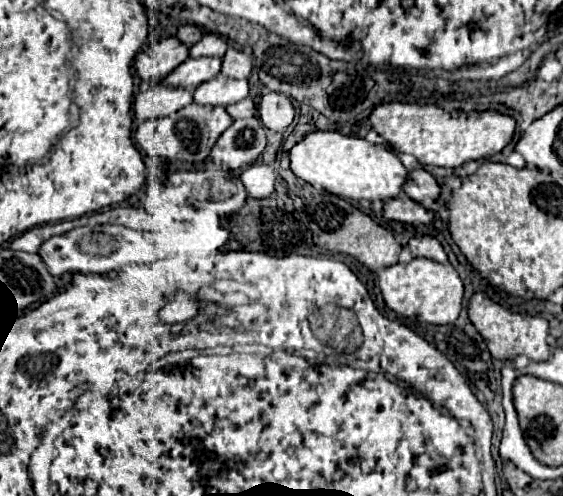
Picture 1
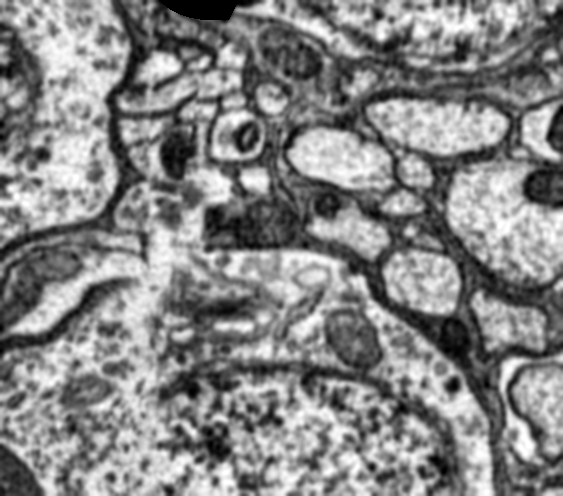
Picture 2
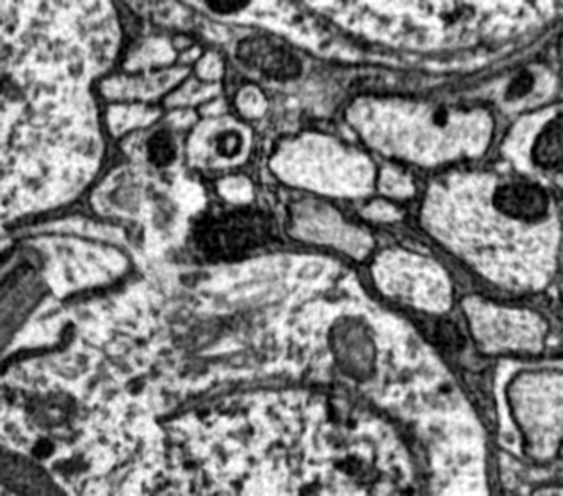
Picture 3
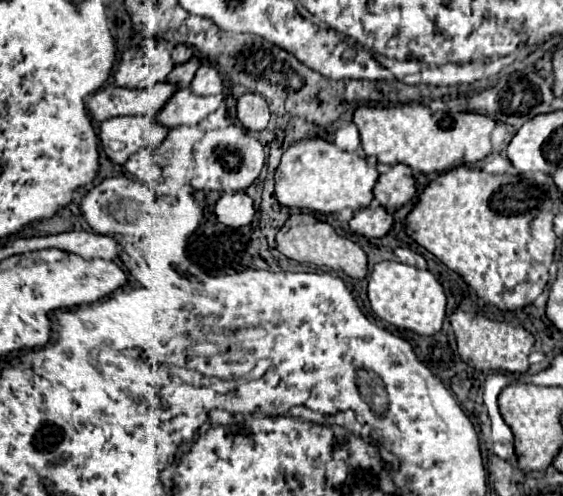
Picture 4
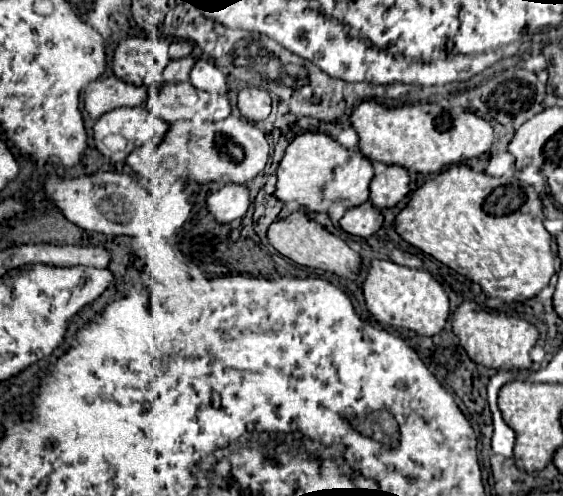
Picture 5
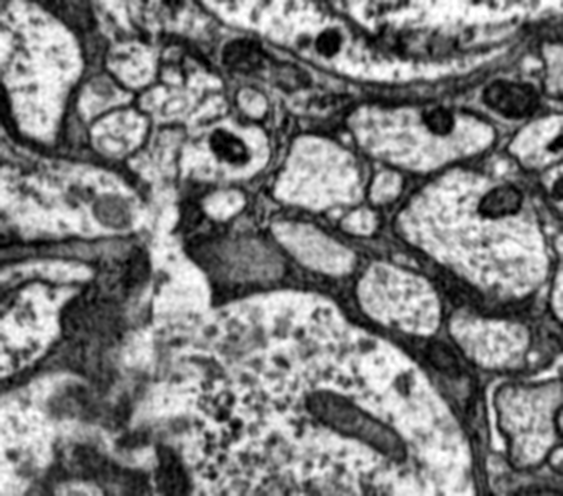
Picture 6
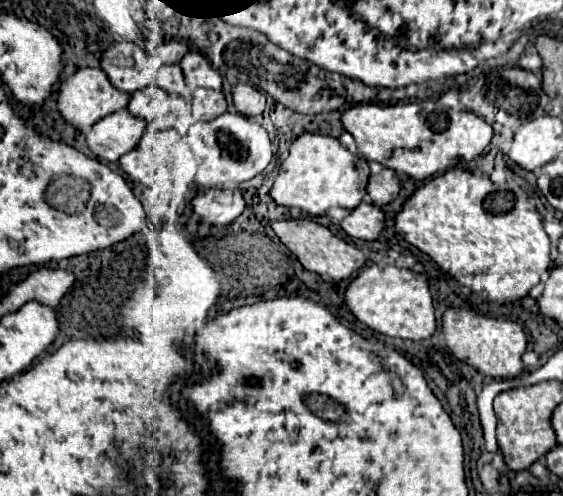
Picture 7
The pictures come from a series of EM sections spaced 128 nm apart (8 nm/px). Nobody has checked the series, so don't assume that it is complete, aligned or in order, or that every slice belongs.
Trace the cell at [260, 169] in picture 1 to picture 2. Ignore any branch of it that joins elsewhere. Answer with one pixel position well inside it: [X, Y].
[256, 179]

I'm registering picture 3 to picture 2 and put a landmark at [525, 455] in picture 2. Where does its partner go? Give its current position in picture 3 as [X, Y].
[521, 458]

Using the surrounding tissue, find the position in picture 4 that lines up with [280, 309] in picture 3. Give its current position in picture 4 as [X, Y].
[283, 321]

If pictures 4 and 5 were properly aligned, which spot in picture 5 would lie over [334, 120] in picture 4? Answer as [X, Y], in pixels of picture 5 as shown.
[338, 118]

